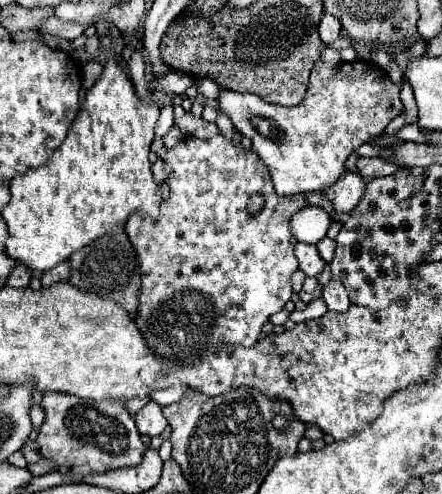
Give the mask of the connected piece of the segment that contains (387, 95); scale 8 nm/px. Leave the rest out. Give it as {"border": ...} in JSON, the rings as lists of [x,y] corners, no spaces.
{"border":[[[317,61],[311,77],[309,87],[303,101],[295,107],[281,107],[263,101],[263,97],[255,93],[237,93],[229,89],[221,89],[217,95],[217,105],[223,115],[227,115],[235,129],[253,141],[253,151],[259,155],[263,165],[269,169],[275,191],[279,195],[291,197],[295,193],[321,193],[323,187],[333,185],[339,175],[345,173],[345,159],[371,137],[381,135],[383,129],[389,125],[403,111],[403,103],[399,99],[399,85],[389,79],[389,75],[377,67],[373,61],[351,61],[351,63],[337,63],[329,65],[325,61]]]}

